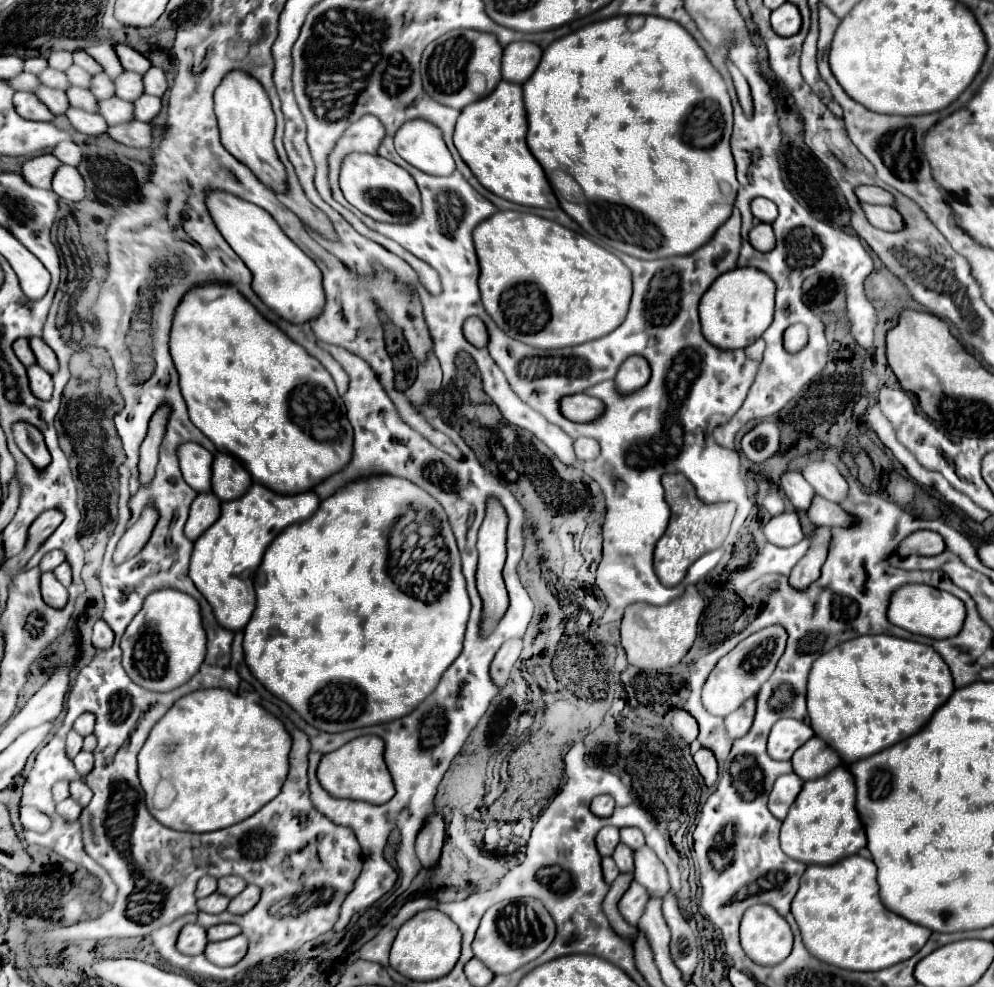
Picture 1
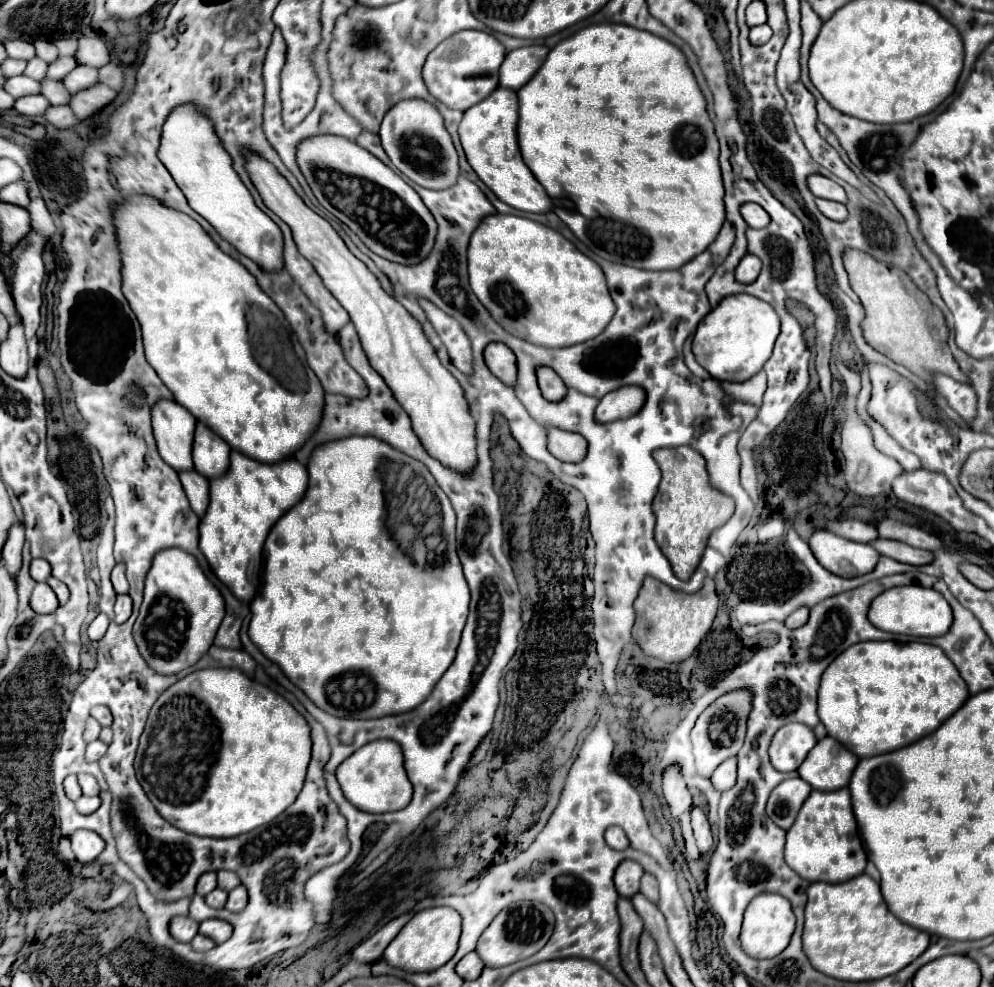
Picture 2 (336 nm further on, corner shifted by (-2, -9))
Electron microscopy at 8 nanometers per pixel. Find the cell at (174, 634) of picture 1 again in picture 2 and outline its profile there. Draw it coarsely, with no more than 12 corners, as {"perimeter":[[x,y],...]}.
{"perimeter":[[158,551],[134,639],[162,675],[210,649],[224,597],[196,557]]}

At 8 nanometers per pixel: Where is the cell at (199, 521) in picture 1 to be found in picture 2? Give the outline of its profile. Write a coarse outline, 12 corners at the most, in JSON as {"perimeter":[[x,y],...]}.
{"perimeter":[[196,469],[180,471],[192,511],[202,517],[208,507],[208,479]]}

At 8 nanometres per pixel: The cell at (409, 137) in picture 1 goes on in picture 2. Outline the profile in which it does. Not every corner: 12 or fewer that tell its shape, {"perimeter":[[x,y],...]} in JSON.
{"perimeter":[[424,99],[380,127],[394,167],[426,189],[458,181],[458,151]]}

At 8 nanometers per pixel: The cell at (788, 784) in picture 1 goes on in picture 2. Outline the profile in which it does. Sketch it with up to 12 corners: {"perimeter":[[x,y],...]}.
{"perimeter":[[782,781],[768,799],[768,817],[788,831],[812,787]]}

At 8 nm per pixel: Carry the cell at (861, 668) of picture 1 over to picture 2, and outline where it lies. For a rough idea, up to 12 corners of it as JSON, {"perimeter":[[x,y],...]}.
{"perimeter":[[862,641],[818,715],[862,759],[930,735],[964,679],[940,647]]}

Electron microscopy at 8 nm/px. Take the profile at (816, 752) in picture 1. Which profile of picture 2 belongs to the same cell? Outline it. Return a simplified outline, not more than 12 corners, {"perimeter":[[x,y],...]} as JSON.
{"perimeter":[[824,737],[800,765],[818,791],[848,785],[858,757]]}

